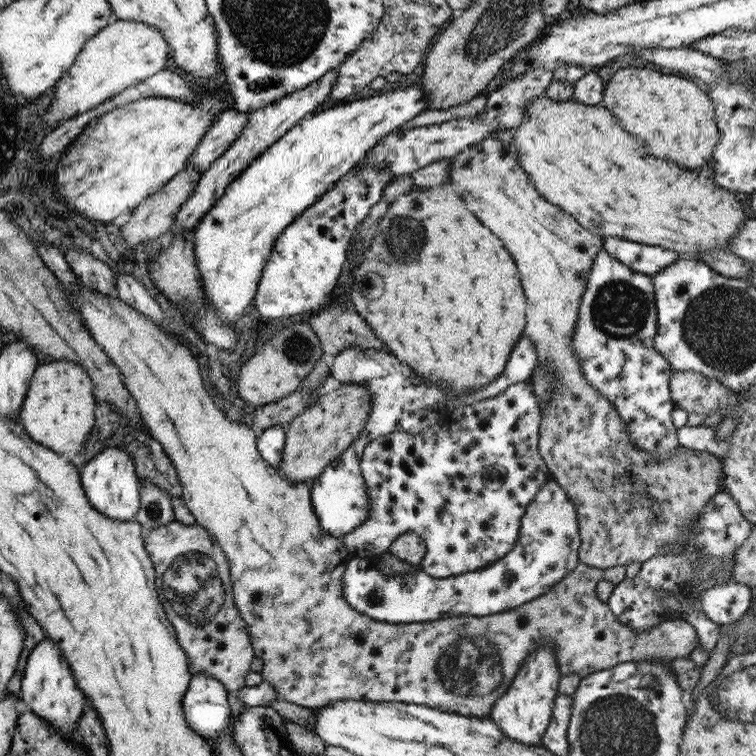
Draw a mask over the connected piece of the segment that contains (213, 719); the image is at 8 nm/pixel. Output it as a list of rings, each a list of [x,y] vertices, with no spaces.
[[[203,672],[190,674],[187,690],[182,696],[182,708],[185,722],[187,722],[189,728],[192,728],[193,732],[206,740],[216,739],[229,726],[231,711],[229,703],[227,703],[225,687],[219,680],[209,678]]]

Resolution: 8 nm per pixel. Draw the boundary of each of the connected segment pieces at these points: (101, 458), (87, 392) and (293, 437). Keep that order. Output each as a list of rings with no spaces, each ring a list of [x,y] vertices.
[[[109,446],[97,452],[79,470],[80,485],[89,504],[101,515],[119,522],[129,521],[139,508],[139,480],[135,476],[132,461],[123,448]]]
[[[51,361],[36,368],[21,408],[21,424],[31,442],[47,447],[73,464],[75,453],[83,450],[95,420],[91,380],[73,362]]]
[[[340,384],[339,388],[330,394],[316,398],[316,402],[311,403],[303,409],[299,416],[291,419],[285,428],[285,440],[281,461],[278,463],[277,470],[290,480],[290,482],[312,481],[317,478],[332,460],[335,460],[359,435],[359,431],[365,425],[365,419],[369,415],[370,399],[367,388],[359,384]]]

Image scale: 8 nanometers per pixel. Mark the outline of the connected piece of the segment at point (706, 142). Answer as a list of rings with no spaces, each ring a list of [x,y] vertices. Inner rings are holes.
[[[624,67],[613,72],[609,80],[605,82],[599,106],[607,108],[617,118],[617,122],[621,124],[625,132],[642,142],[647,142],[645,148],[649,148],[647,150],[649,155],[667,158],[691,169],[711,164],[711,154],[720,135],[716,127],[713,101],[707,97],[707,93],[696,81],[659,73],[644,67]]]

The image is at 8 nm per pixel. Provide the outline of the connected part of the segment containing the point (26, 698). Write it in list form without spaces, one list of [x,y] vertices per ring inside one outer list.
[[[43,638],[39,644],[35,644],[27,656],[20,680],[20,701],[29,706],[29,711],[41,720],[45,720],[55,732],[61,734],[61,738],[73,738],[76,732],[79,714],[85,704],[83,692],[75,686],[75,680],[71,676],[71,670],[61,656],[59,648],[49,640]]]

